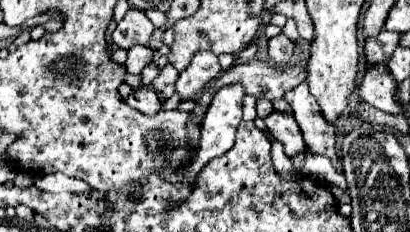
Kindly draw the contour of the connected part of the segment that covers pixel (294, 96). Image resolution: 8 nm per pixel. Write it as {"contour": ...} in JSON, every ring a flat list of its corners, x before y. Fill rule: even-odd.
{"contour":[[302,82,292,92,286,92,284,100,290,104,292,116,304,134,308,152,328,156,332,160,332,166,342,174,344,170,334,150,334,140,336,140,334,126,324,120,316,98,312,98,308,90,308,82]]}

